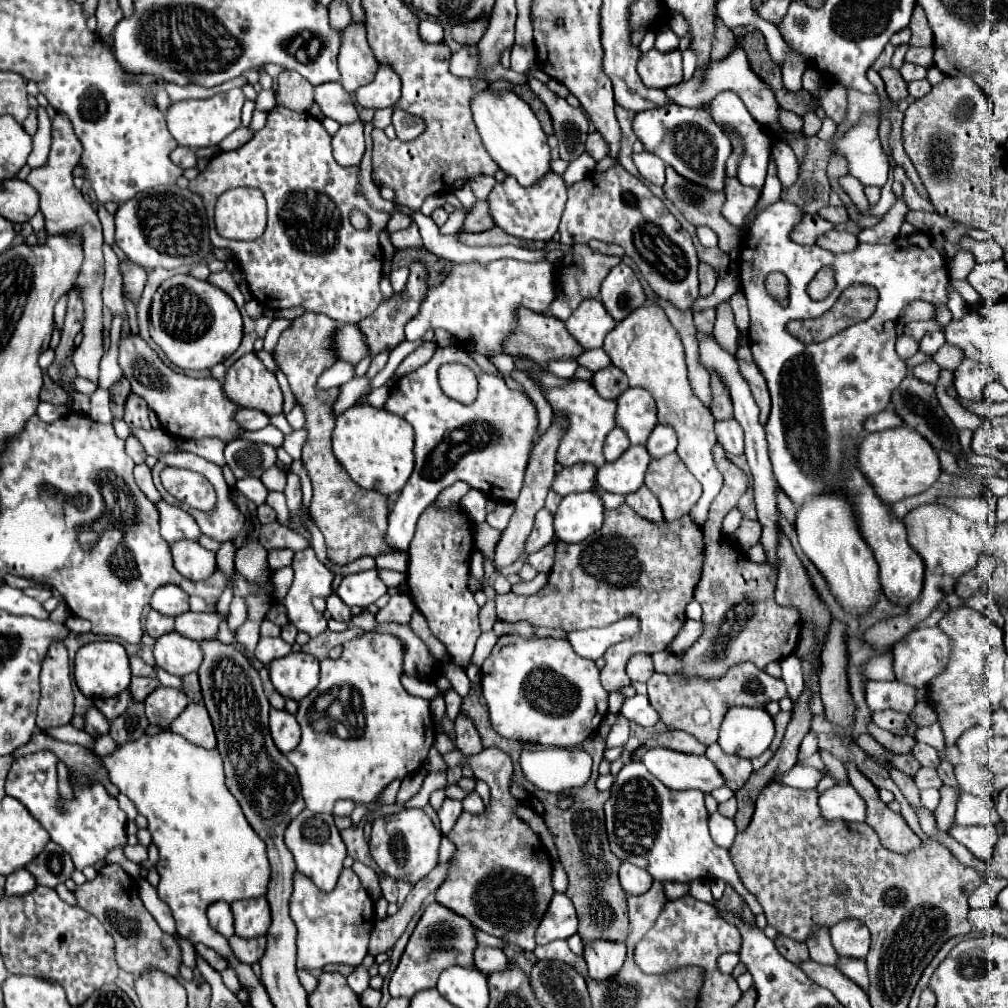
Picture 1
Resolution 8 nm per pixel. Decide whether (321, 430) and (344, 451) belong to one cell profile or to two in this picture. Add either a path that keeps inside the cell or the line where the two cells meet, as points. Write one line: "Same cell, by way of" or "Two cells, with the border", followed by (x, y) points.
Two cells, with the border (336, 416), (336, 425), (332, 434), (332, 448), (337, 461), (343, 465), (357, 485), (360, 485), (363, 489), (375, 490), (389, 496)

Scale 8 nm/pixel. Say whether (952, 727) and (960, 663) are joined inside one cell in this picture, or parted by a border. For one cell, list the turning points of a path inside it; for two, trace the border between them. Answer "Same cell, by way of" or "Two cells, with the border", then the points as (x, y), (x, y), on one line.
Same cell, by way of (957, 695)

